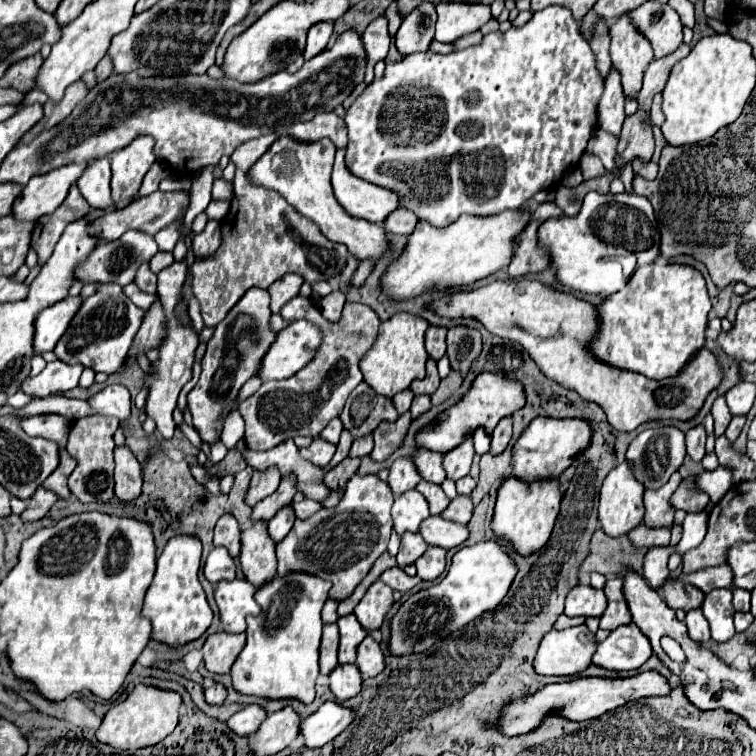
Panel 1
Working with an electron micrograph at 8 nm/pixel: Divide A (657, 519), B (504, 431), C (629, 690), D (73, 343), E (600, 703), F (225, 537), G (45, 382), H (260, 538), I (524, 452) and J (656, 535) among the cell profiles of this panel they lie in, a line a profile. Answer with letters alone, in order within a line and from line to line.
A
B
C E
D
F
G
H
I
J

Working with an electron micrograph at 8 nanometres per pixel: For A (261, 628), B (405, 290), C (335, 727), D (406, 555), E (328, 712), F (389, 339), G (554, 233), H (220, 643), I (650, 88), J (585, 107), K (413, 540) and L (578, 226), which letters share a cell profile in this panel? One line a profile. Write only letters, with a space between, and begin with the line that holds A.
A
B
C E
D K
F
G L
H
I
J

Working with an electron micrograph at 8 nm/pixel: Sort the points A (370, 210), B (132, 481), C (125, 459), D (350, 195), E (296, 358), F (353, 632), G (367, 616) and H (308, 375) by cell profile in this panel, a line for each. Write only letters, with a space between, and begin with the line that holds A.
A D
B C
E
F
G
H

